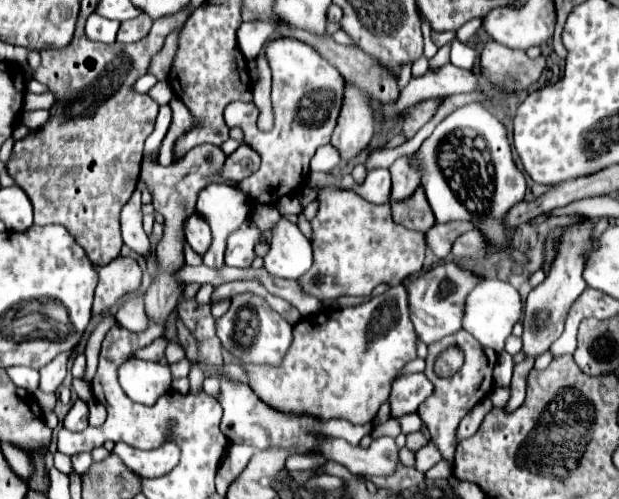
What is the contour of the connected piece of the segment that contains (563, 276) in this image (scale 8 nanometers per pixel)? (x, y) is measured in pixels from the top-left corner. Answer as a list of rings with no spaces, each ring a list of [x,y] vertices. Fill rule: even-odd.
[[[583,217],[581,221],[569,225],[569,231],[563,233],[557,241],[555,241],[555,255],[553,255],[553,263],[551,263],[551,271],[547,273],[545,281],[541,285],[537,285],[527,301],[525,301],[525,315],[523,315],[523,353],[527,357],[537,357],[541,353],[545,353],[551,343],[563,333],[563,325],[565,325],[565,317],[573,305],[573,301],[583,293],[583,289],[587,287],[585,279],[583,279],[583,269],[587,265],[587,257],[589,253],[593,253],[599,243],[597,237],[593,235],[593,223]]]

